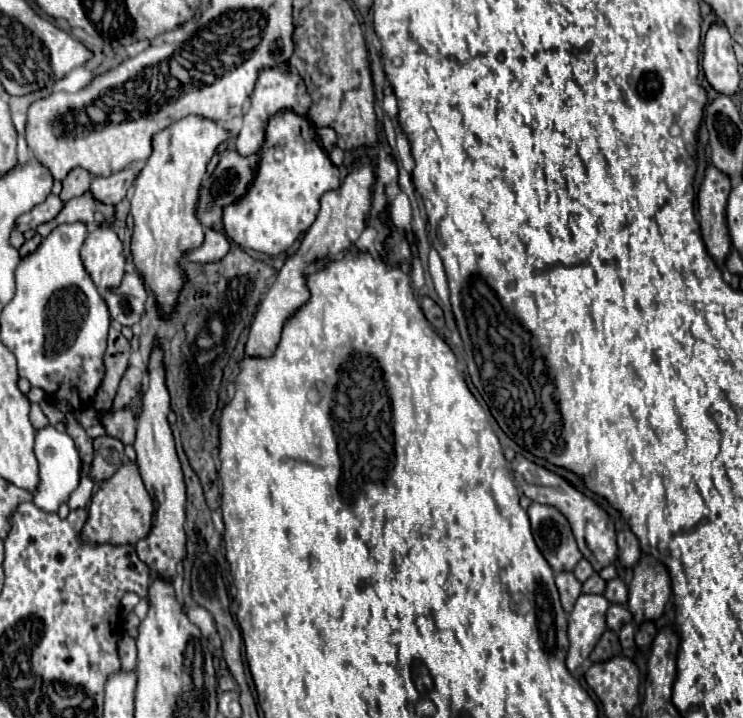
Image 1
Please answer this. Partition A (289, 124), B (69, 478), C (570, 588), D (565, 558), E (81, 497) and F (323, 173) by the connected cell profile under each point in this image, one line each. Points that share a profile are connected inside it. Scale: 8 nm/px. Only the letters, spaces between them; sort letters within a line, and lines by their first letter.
A F
B
C
D
E

